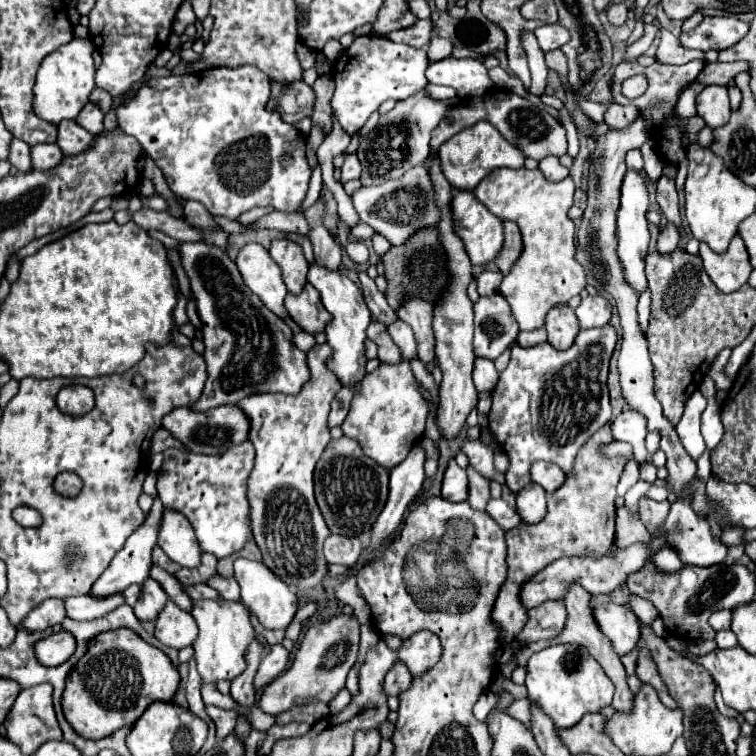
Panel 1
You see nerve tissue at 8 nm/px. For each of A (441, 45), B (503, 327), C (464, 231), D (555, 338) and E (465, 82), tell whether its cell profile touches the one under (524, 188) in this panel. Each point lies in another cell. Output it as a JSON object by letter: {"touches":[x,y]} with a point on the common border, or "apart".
{"A":"apart","B":{"touches":[510,309]},"C":{"touches":[486,207]},"D":{"touches":[550,309]},"E":"apart"}

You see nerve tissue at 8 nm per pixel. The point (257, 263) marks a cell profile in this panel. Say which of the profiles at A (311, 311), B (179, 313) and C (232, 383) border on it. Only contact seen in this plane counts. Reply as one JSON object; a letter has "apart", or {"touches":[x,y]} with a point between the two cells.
{"A":{"touches":[284,305]},"B":"apart","C":{"touches":[255,293]}}

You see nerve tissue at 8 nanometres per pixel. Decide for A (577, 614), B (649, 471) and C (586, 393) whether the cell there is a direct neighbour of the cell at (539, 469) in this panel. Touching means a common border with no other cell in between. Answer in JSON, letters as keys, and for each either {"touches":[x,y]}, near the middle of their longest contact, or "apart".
{"A":"apart","B":"apart","C":{"touches":[553,462]}}

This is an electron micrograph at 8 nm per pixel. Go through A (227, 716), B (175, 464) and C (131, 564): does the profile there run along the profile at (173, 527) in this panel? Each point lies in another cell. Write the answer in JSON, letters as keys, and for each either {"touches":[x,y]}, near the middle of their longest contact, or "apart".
{"A":"apart","B":{"touches":[189,522]},"C":{"touches":[158,525]}}

